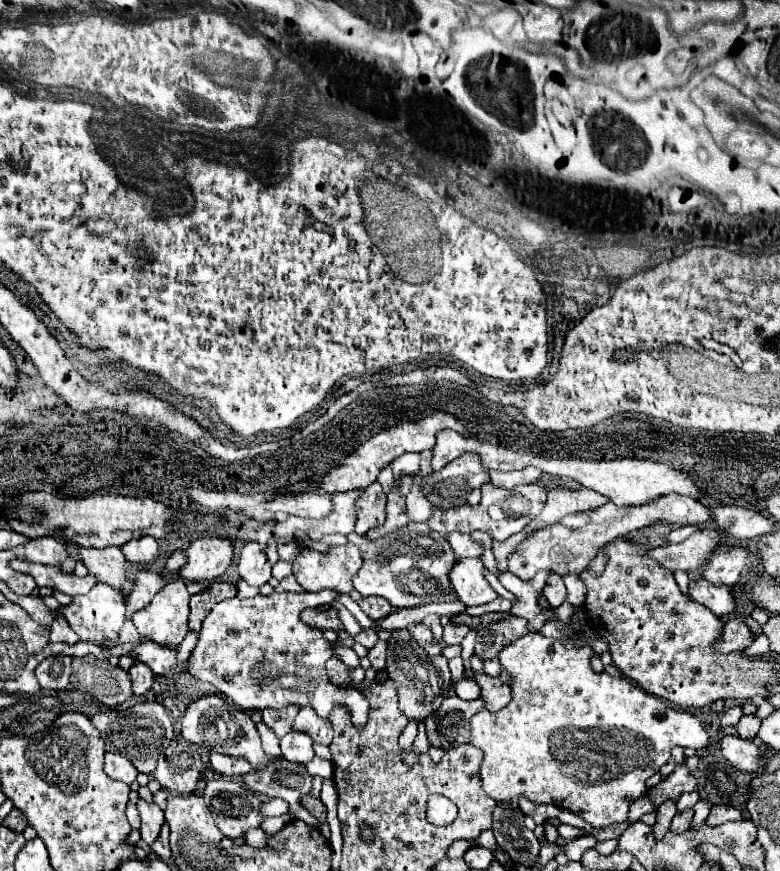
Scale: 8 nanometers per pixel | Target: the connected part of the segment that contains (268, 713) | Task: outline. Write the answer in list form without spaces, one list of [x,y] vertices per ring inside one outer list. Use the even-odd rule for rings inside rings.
[[[287,706],[281,709],[265,708],[262,710],[262,719],[277,734],[277,738],[283,738],[291,730],[297,710],[299,710],[297,706]]]

